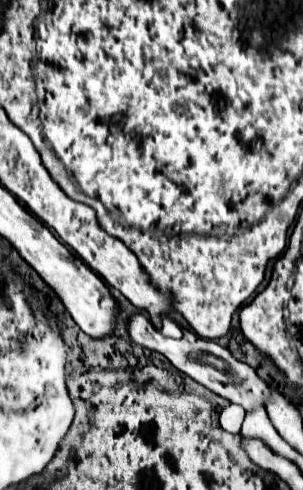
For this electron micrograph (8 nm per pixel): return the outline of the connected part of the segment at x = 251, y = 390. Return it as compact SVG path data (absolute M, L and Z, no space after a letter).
M133 315L127 323L127 329L129 329L131 339L137 345L165 355L171 361L171 365L177 367L181 373L189 375L191 379L205 385L207 389L221 395L223 399L241 405L247 413L255 411L257 407L265 407L265 395L269 395L271 387L257 375L257 371L253 367L249 367L247 363L237 361L225 347L217 345L215 341L201 339L199 335L195 335L191 331L183 331L181 339L165 337L153 327L153 323L145 315Z

